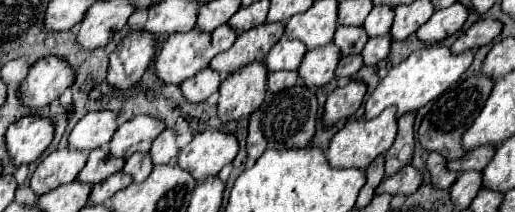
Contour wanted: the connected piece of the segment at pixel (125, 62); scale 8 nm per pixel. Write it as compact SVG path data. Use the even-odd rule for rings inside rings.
M131 30L111 52L107 82L117 88L129 88L147 70L157 50L157 38L149 38L145 30Z

